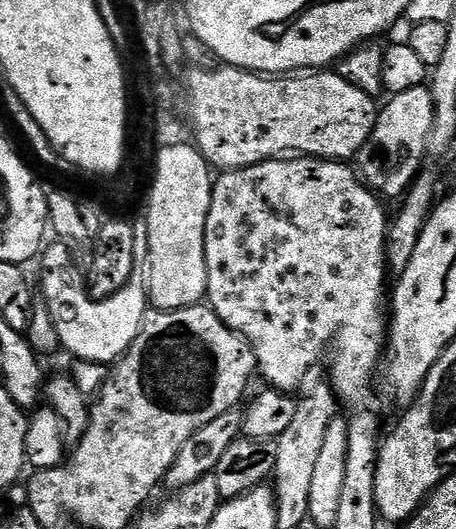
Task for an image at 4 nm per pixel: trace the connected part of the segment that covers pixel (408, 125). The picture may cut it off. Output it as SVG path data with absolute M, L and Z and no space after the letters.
M414 86L414 90L402 90L387 97L388 105L381 107L376 114L376 125L370 134L368 142L354 157L355 167L358 169L363 181L381 198L388 196L403 197L411 187L413 180L419 175L424 163L424 151L429 151L434 126L434 98L432 89L428 86Z

